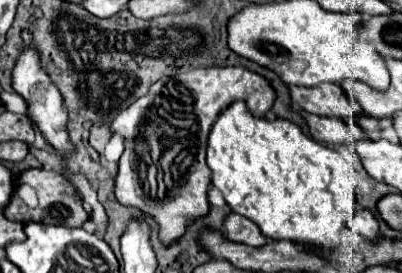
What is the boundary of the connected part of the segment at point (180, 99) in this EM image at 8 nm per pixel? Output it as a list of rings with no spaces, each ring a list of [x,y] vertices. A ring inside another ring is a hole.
[[[242,66],[200,68],[176,74],[172,78],[160,78],[154,86],[150,86],[146,96],[136,100],[130,108],[122,110],[110,124],[110,132],[124,138],[124,154],[118,162],[118,176],[114,182],[116,200],[126,208],[138,210],[140,216],[150,216],[158,226],[158,238],[164,246],[176,244],[186,234],[186,228],[192,222],[208,216],[210,212],[208,188],[212,184],[212,174],[206,166],[206,148],[208,134],[220,112],[230,104],[242,100],[256,118],[262,118],[270,110],[274,98],[276,92],[268,84],[268,80]]]

